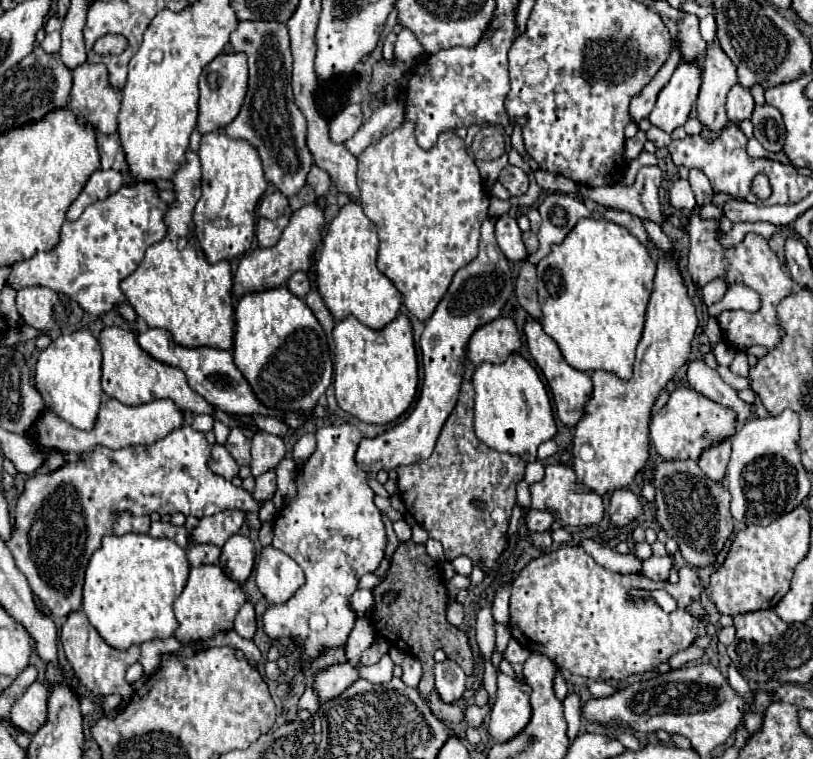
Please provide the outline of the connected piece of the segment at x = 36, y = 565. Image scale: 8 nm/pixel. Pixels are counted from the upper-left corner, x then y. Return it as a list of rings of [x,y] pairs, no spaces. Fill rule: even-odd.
[[[180,427],[166,435],[164,439],[152,445],[138,445],[128,449],[104,449],[96,447],[92,453],[84,453],[82,463],[68,463],[56,473],[36,473],[26,481],[26,489],[18,499],[14,523],[16,529],[12,539],[6,543],[16,559],[16,567],[26,575],[32,593],[48,607],[54,617],[68,617],[74,611],[82,609],[82,585],[86,565],[96,549],[102,545],[102,537],[110,535],[110,527],[120,511],[132,511],[134,515],[152,515],[152,513],[184,513],[194,517],[216,515],[226,509],[238,509],[244,513],[248,527],[260,529],[262,521],[258,517],[258,503],[252,501],[252,495],[242,487],[234,487],[220,475],[214,475],[208,469],[210,443],[204,439],[204,433],[192,427]]]

